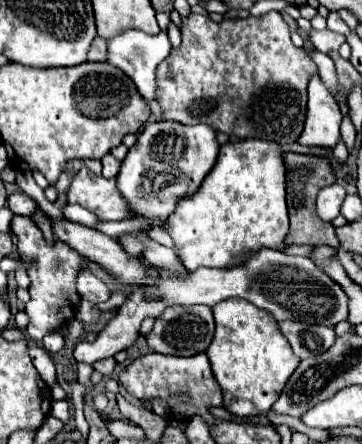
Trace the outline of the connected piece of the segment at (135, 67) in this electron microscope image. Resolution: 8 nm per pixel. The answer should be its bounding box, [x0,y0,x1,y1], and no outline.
[108,29,172,99]

